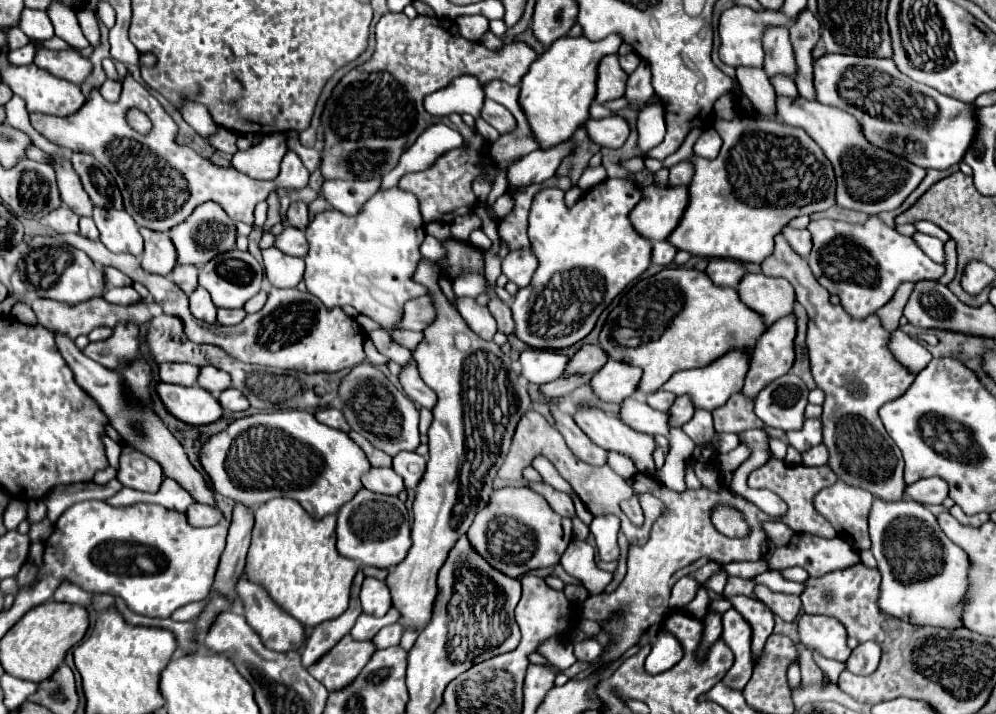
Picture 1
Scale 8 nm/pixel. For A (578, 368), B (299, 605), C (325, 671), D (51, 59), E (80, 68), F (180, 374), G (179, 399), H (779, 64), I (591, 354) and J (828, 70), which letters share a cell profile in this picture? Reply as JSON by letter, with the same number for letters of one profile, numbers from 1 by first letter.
{"A":1,"B":2,"C":3,"D":4,"E":4,"F":5,"G":6,"H":7,"I":1,"J":8}

